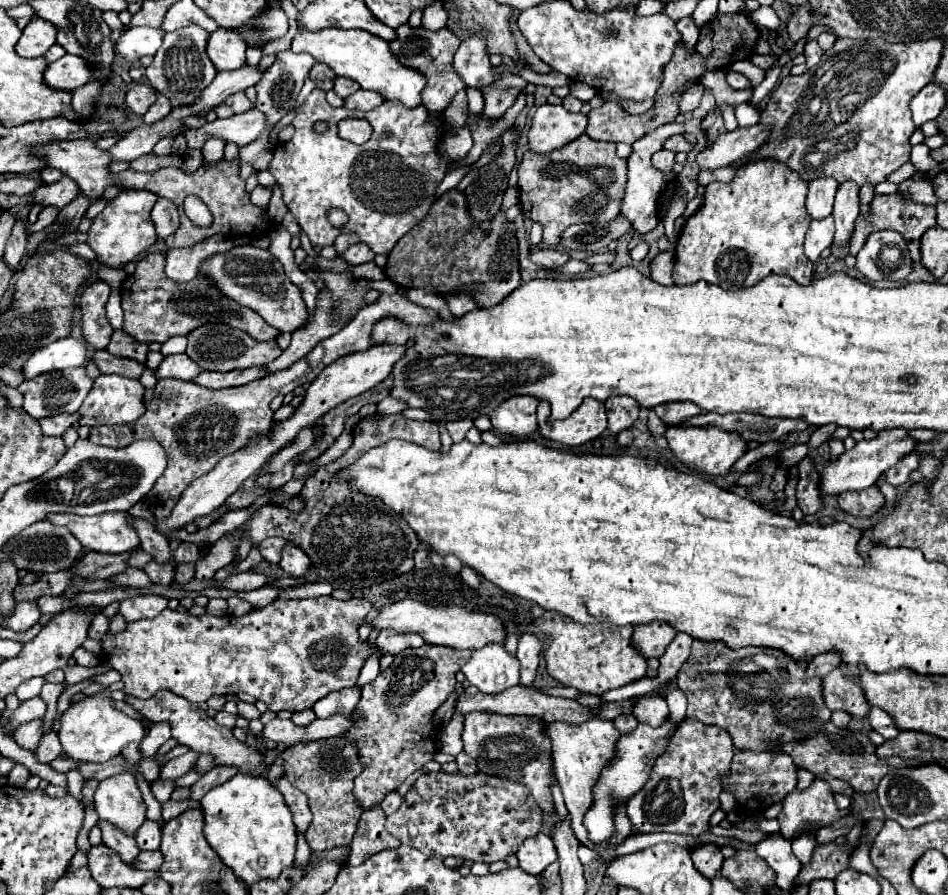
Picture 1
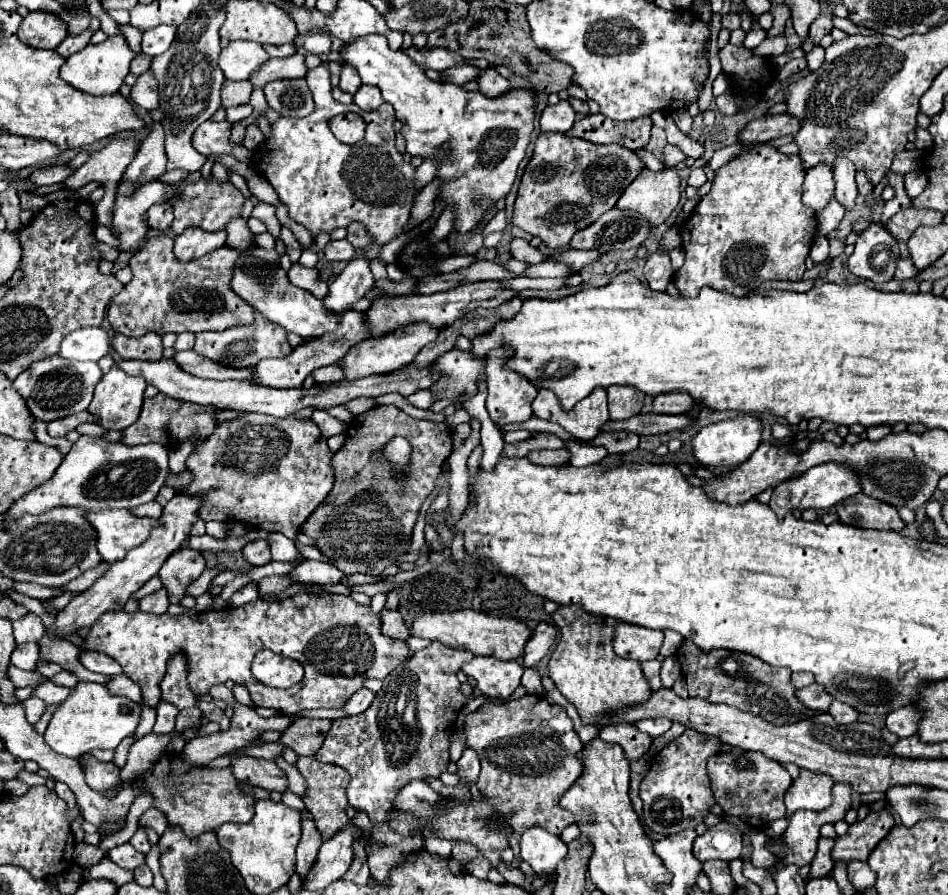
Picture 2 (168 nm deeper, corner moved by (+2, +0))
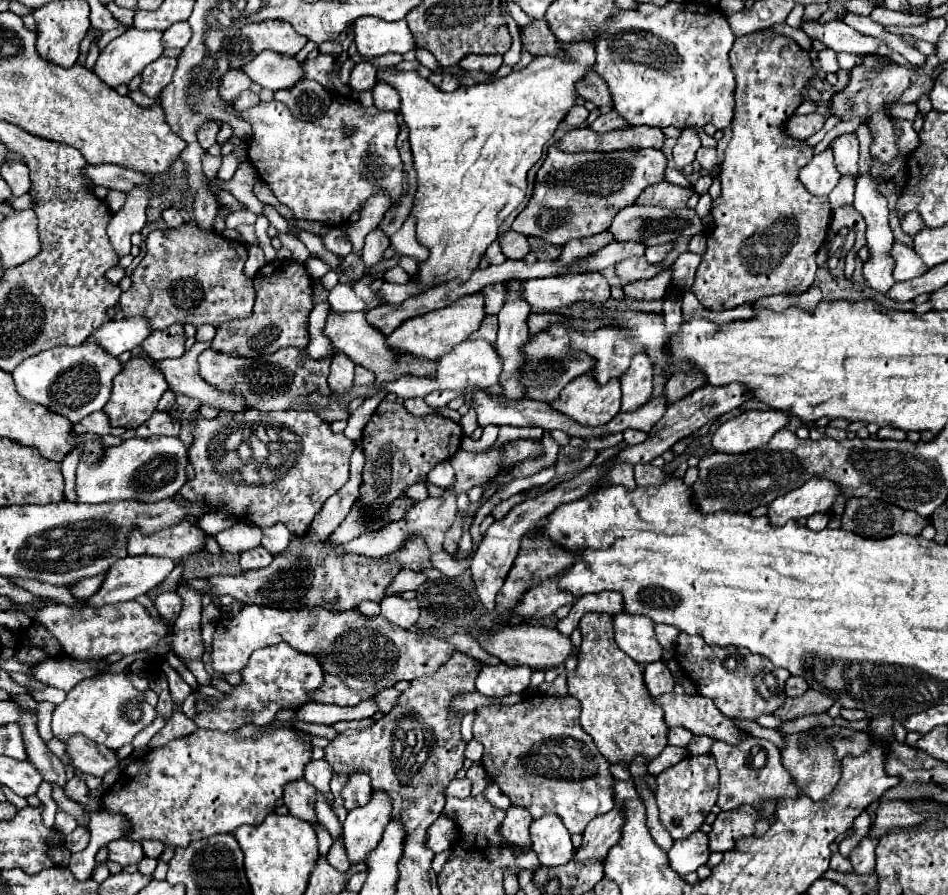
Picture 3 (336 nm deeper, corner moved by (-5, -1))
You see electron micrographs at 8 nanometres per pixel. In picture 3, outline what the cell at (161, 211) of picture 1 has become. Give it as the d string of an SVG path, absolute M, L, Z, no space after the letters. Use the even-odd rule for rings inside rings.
M168 207L162 211L162 219L168 227L180 227L182 225L182 217L178 213L178 207Z

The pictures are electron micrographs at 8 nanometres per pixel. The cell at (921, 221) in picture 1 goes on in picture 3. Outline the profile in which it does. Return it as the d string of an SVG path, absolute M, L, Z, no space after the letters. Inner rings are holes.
M906 213L904 217L902 217L902 231L904 233L908 233L908 235L916 235L918 231L922 231L926 225L922 223L922 217L918 215L918 213Z

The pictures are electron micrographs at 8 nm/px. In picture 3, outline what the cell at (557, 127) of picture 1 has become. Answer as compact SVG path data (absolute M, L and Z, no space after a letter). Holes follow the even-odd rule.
M574 105L574 107L568 111L564 123L566 123L568 127L580 127L580 125L586 121L586 117L588 117L588 109L586 109L584 105Z

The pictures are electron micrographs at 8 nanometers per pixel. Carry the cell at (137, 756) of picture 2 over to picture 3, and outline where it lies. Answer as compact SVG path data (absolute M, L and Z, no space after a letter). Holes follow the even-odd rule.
M174 711L172 717L166 721L166 725L150 739L148 751L156 749L156 747L160 747L160 745L166 745L166 743L170 743L170 741L176 739L176 737L180 739L180 737L192 735L196 729L198 729L198 725L196 725L192 719L188 719L182 711Z

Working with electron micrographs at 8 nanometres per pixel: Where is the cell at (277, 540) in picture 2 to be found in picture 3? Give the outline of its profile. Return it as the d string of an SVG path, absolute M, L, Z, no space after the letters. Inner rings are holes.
M276 523L272 527L264 527L262 529L262 545L272 553L272 555L282 555L288 551L290 543L292 543L292 533L282 525Z

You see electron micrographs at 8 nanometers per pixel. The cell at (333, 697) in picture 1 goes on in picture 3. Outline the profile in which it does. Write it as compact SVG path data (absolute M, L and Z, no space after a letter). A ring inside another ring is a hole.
M384 689L378 695L374 695L372 699L378 699L378 711L380 713L388 713L394 707L398 695L400 695L400 691L396 691L396 689Z

